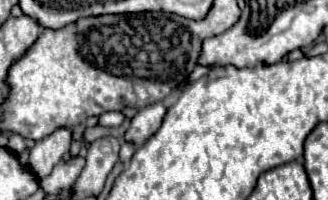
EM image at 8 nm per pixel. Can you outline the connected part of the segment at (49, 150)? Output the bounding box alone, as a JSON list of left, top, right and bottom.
[27,130,71,180]

